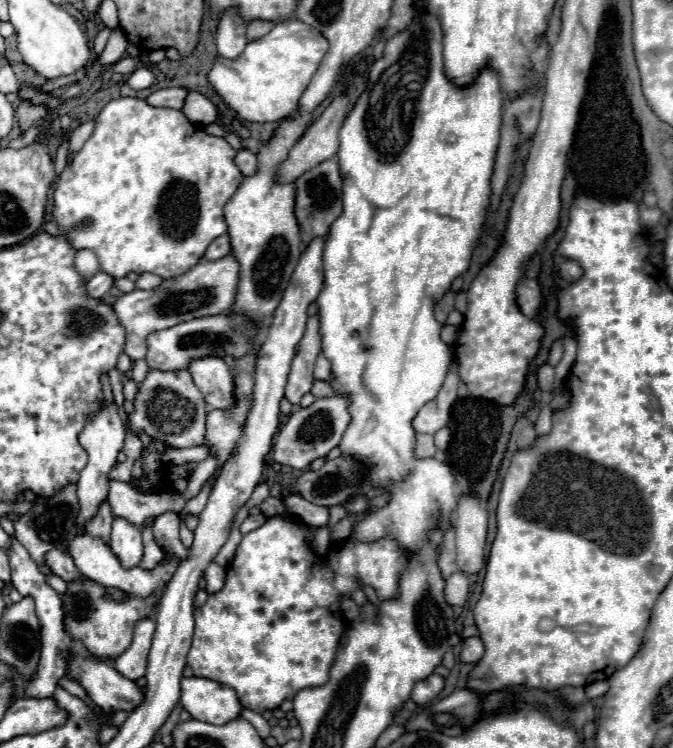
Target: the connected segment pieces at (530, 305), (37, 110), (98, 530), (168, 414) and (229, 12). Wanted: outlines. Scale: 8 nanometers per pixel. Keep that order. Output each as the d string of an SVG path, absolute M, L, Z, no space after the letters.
M520 279L520 283L516 285L516 303L526 317L534 319L538 315L538 309L542 305L542 293L536 279Z
M24 99L20 101L20 117L16 119L24 131L40 117L44 117L44 107L32 107L32 103L24 103Z
M102 503L98 507L98 513L88 521L84 523L86 531L90 535L96 535L96 537L102 537L104 541L110 539L110 527L112 527L112 521L114 521L114 515L112 515L112 509L108 503Z
M186 369L148 371L144 381L138 385L138 393L132 403L134 403L134 413L128 415L128 427L134 433L146 433L150 439L162 441L164 445L178 449L204 443L206 401Z
M226 9L218 17L216 25L216 45L218 55L226 59L236 59L246 47L246 23L236 9Z

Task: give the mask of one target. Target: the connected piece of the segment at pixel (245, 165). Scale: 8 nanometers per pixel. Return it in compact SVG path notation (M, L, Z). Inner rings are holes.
M238 149L234 163L238 165L238 169L240 169L240 173L244 177L256 173L256 155L252 151L248 151L248 149Z

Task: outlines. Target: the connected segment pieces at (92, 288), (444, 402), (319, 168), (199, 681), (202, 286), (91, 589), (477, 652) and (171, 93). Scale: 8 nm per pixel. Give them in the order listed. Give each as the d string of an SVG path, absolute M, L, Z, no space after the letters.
M96 273L94 277L90 277L90 279L86 281L86 291L88 291L90 297L102 299L102 297L110 291L112 285L114 285L114 279L112 279L110 275L106 275L106 273Z
M450 371L446 375L446 381L440 389L440 393L436 395L436 399L428 401L412 419L412 427L416 433L428 433L434 435L438 429L446 427L446 423L450 421L450 409L456 401L456 391L458 391L458 383L460 377L456 371Z
M334 159L322 161L296 179L296 219L302 239L310 243L314 237L326 237L332 221L342 213L342 177Z
M182 677L180 703L194 719L212 725L224 725L242 711L236 691L202 677Z
M230 255L218 259L218 261L206 261L202 259L196 267L186 271L180 277L164 279L160 287L152 291L136 289L132 293L120 295L112 309L116 317L120 319L122 327L126 329L126 343L124 351L132 361L146 357L146 337L158 329L166 329L172 325L178 325L182 321L190 321L196 317L206 315L220 315L228 311L234 303L238 285L238 261Z
M86 577L66 583L66 593L62 595L66 633L72 639L80 641L90 651L90 655L100 659L116 659L130 647L136 621L150 617L158 603L156 595L150 597L126 595L126 597L128 597L126 601L114 601L102 585Z
M468 637L464 643L462 643L462 653L460 653L460 659L464 663L478 663L480 657L484 655L484 643L478 639L478 637Z
M158 89L146 97L146 101L152 107L172 107L172 109L182 109L184 97L188 89Z

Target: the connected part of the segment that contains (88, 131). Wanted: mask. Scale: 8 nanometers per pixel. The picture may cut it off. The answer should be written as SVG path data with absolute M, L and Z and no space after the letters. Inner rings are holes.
M90 119L90 121L86 121L86 123L80 125L80 127L76 127L76 129L70 133L70 153L78 151L78 149L84 145L84 141L92 135L94 125L96 125L96 121Z

